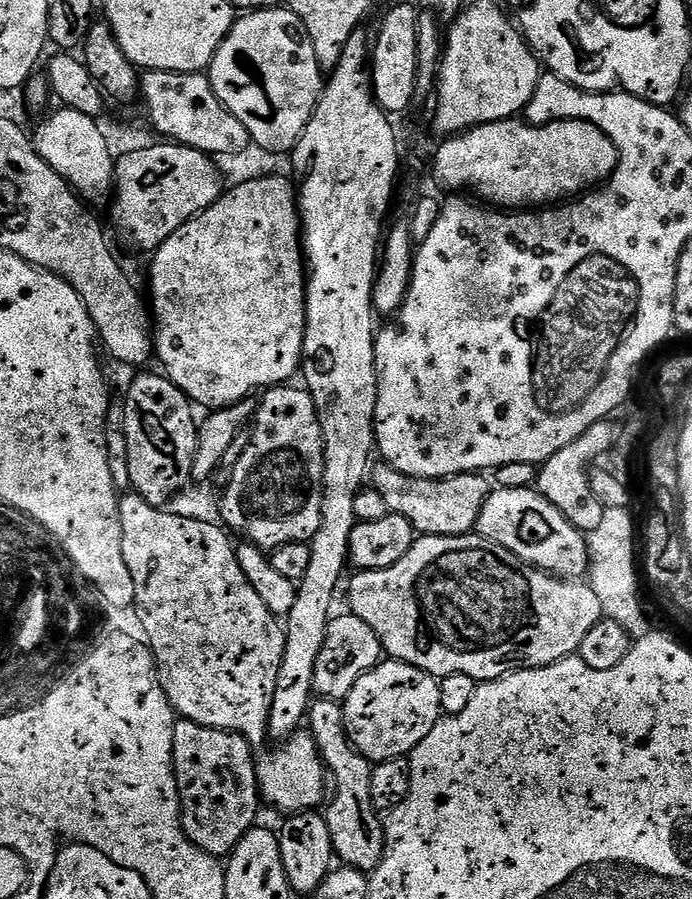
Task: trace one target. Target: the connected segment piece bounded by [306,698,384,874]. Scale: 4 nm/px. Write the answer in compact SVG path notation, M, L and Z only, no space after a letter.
M317 699L309 707L306 717L310 735L315 738L324 759L324 767L336 779L336 797L327 805L326 819L330 826L333 853L341 865L357 868L359 872L371 874L384 857L384 826L370 798L370 778L373 765L348 740L344 725L344 710L337 701Z

